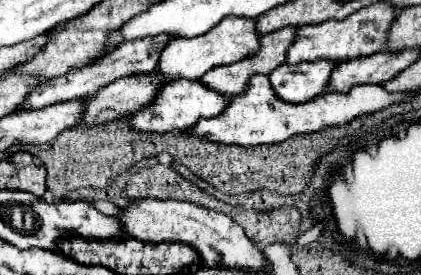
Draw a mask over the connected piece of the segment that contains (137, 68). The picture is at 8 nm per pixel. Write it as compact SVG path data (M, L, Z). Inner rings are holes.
M140 38L140 42L124 42L124 46L116 46L116 50L108 52L106 56L102 56L100 60L96 60L94 64L82 68L82 70L72 70L60 78L50 78L40 82L38 88L34 88L28 96L26 102L22 104L24 110L38 110L38 108L46 108L50 104L58 104L58 102L68 102L68 100L78 100L78 98L86 98L96 94L96 90L112 84L118 78L124 76L132 76L132 74L148 74L158 66L160 60L160 50L164 46L168 46L172 38Z

